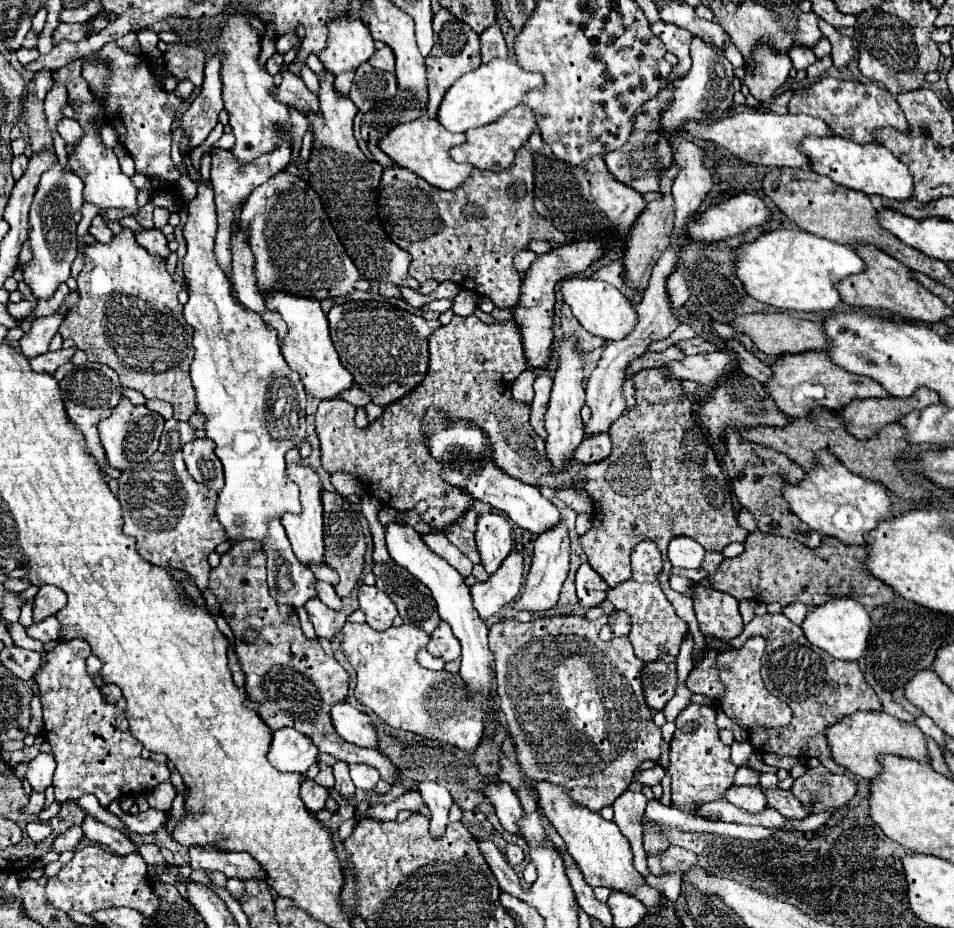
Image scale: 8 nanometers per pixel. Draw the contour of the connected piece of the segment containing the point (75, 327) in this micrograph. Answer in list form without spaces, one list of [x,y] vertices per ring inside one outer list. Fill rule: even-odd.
[[[123,229],[119,235],[113,235],[111,243],[93,243],[83,249],[85,265],[77,277],[79,301],[65,315],[59,335],[63,339],[73,339],[77,349],[83,349],[89,361],[109,365],[117,375],[123,387],[133,387],[141,391],[147,399],[165,399],[173,405],[173,419],[187,421],[195,411],[195,389],[189,379],[189,365],[193,361],[193,329],[183,317],[183,305],[177,299],[177,293],[183,289],[181,283],[175,283],[165,269],[165,261],[147,253],[135,241],[135,233]]]

